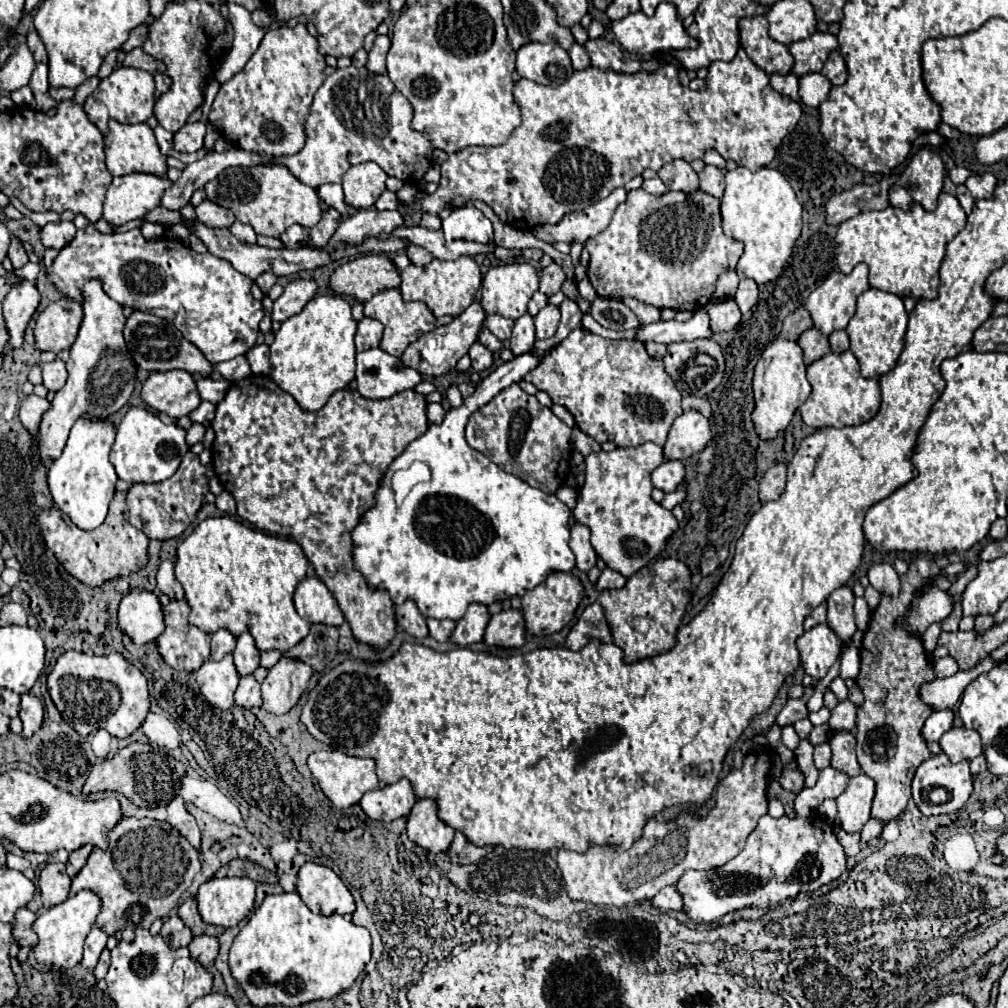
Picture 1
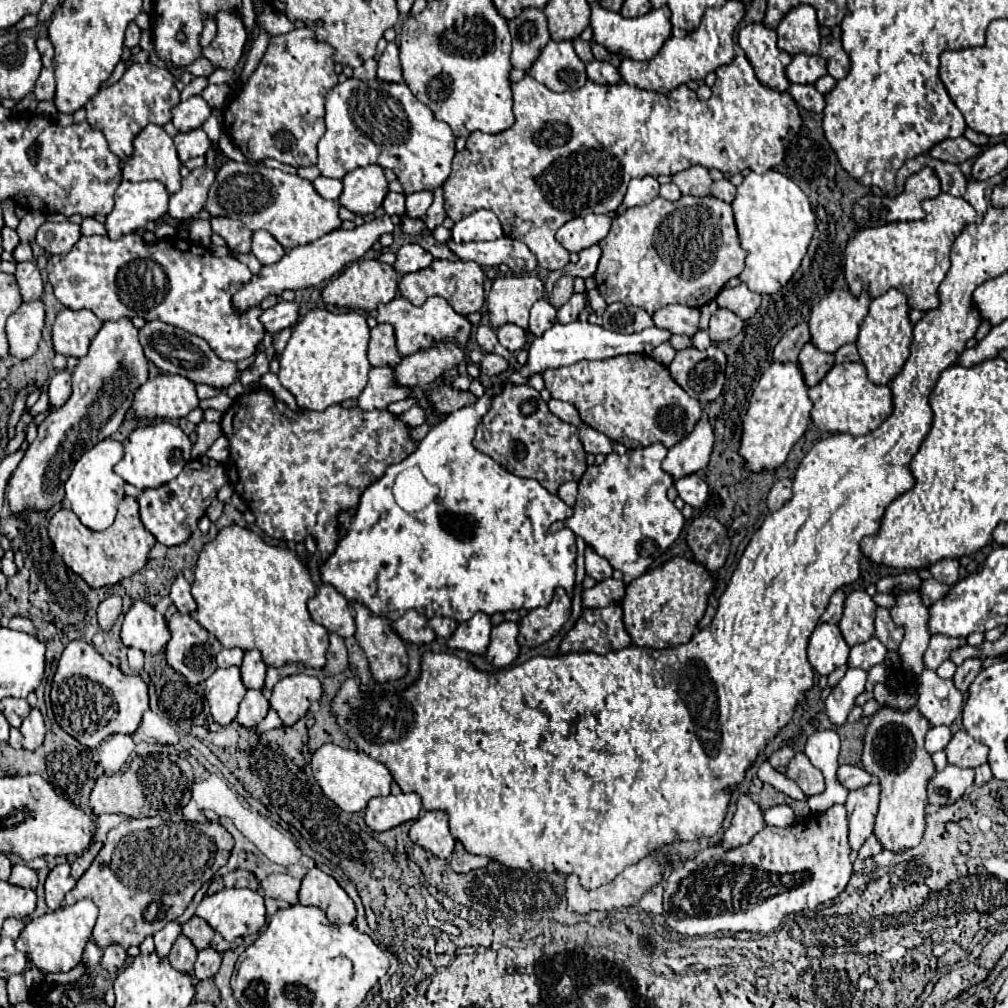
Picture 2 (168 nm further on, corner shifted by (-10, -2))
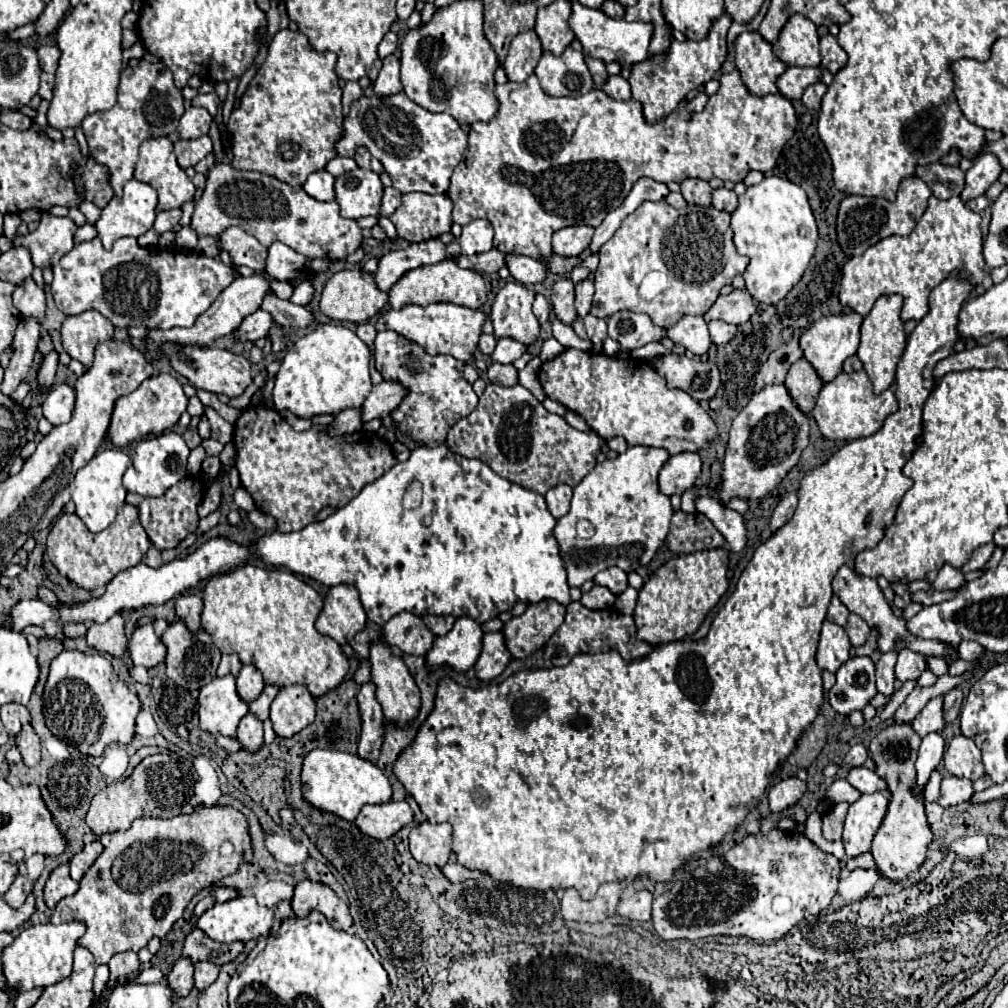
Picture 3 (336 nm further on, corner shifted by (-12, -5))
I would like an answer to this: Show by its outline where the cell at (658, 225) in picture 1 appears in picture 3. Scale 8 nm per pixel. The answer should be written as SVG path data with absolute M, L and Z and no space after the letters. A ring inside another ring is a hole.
M666 200L642 202L616 230L616 234L600 248L600 264L594 274L594 302L592 316L608 318L618 310L644 312L660 328L672 326L684 314L704 314L712 302L716 302L720 288L730 284L734 276L742 274L748 266L748 258L738 254L732 242L730 214L716 210L714 206L686 206L684 214L672 208Z

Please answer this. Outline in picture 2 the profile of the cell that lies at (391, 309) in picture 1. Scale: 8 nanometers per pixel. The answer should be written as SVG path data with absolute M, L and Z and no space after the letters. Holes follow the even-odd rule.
M398 295L390 303L378 305L376 321L378 323L390 323L394 327L398 351L402 355L412 355L416 351L430 349L430 347L434 347L438 343L446 343L446 341L452 341L460 347L466 347L466 343L470 339L470 331L472 331L472 323L468 321L468 317L456 313L452 309L452 305L442 297L428 297L424 305L414 307L408 299Z

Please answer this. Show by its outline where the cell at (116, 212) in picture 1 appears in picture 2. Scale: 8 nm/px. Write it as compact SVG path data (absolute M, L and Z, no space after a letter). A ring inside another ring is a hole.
M122 181L114 193L114 209L106 215L106 231L114 241L162 217L168 207L166 187L158 181Z

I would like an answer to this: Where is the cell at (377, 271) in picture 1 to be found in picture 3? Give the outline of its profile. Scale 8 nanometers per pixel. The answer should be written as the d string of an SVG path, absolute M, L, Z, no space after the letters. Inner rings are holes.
M352 268L352 270L342 270L338 274L334 274L320 296L320 310L332 318L332 320L340 320L340 322L366 322L368 318L372 318L374 314L378 314L384 306L388 304L388 292L380 290L376 286L374 274L364 272L362 268Z

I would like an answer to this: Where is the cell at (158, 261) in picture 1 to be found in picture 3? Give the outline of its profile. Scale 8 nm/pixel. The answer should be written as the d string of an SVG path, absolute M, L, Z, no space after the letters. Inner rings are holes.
M100 238L90 242L76 244L60 262L54 266L52 280L52 296L56 306L68 314L76 316L86 310L98 310L106 316L114 328L130 328L130 326L146 326L150 330L158 328L188 328L194 326L196 318L204 314L212 302L218 298L222 290L226 290L236 280L236 274L230 266L226 266L218 258L204 256L200 252L180 252L176 248L142 248L136 238L120 238L114 242L112 250L104 250Z

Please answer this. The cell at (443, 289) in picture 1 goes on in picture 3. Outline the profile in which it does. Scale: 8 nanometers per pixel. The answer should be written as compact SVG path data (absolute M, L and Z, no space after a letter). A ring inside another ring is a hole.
M442 260L432 266L420 266L416 270L406 272L392 288L390 288L390 306L394 310L400 310L406 304L418 304L428 306L432 302L452 302L458 306L466 306L472 310L478 310L486 302L486 286L484 278L474 270L460 268L454 260Z

